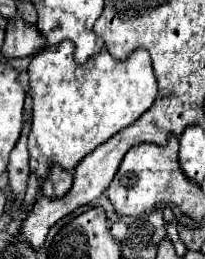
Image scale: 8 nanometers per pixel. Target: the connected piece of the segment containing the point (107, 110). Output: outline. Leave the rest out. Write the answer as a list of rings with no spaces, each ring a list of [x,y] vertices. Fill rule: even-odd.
[[[71,41],[51,45],[39,51],[27,69],[33,101],[29,153],[37,161],[39,179],[53,163],[75,169],[85,155],[139,119],[157,97],[151,57],[145,49],[135,49],[123,61],[103,49],[83,65],[73,61],[73,49]]]

